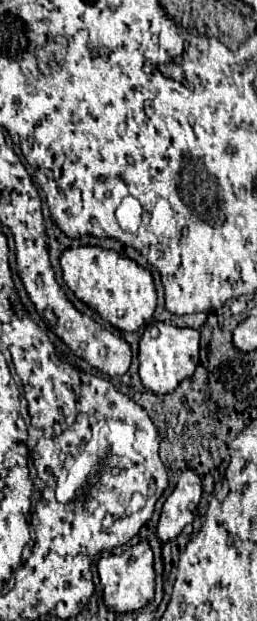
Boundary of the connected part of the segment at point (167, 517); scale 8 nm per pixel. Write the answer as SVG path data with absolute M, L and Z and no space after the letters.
M191 469L183 471L175 491L167 497L161 511L161 519L157 525L157 539L161 543L173 541L183 531L183 527L193 521L199 499L201 499L201 479Z

